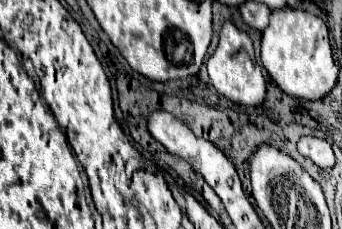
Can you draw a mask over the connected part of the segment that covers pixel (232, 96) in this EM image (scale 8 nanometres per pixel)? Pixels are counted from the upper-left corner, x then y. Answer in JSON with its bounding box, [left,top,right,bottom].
[208,22,266,106]

